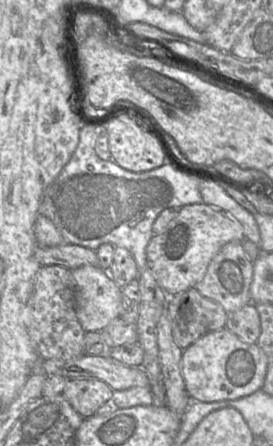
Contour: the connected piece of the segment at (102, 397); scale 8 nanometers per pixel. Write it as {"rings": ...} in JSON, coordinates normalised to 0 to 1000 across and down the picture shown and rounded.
{"rings":[[[355,848],[253,850],[227,886],[311,939],[344,933],[363,913],[410,895],[414,874]]]}

